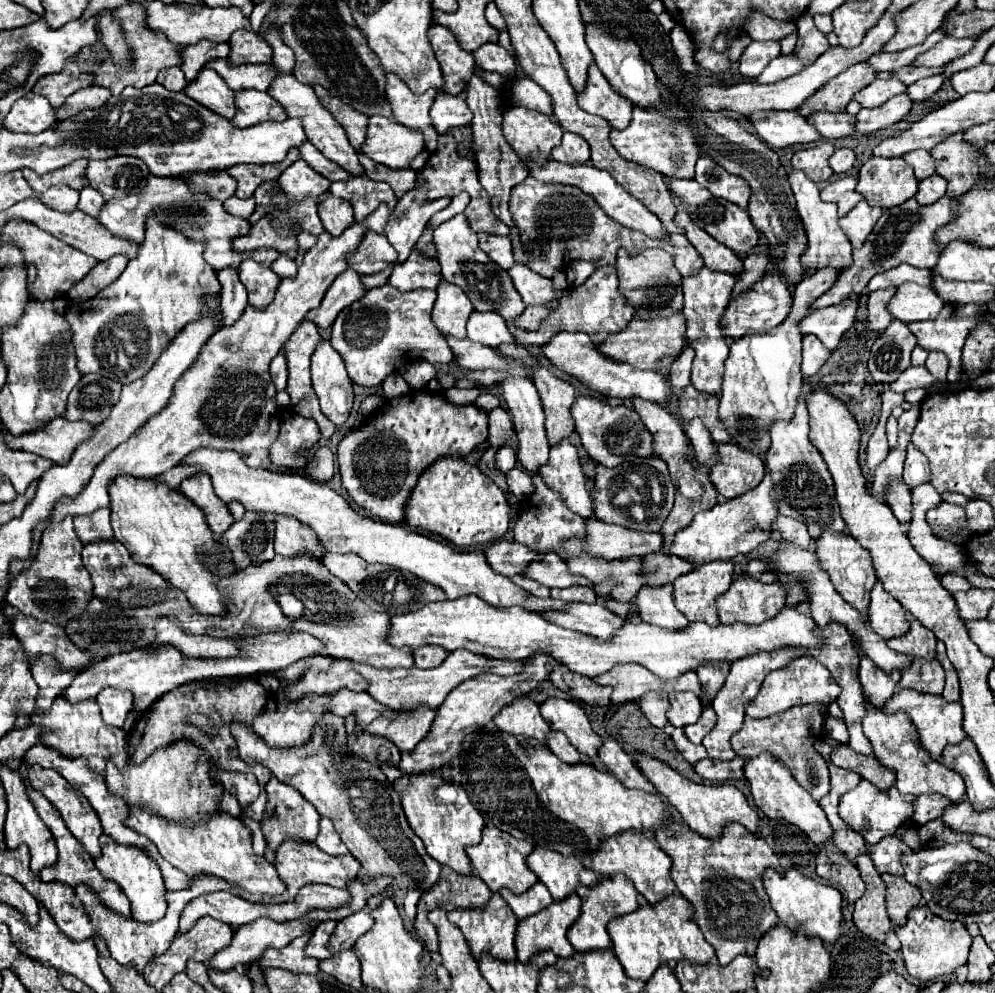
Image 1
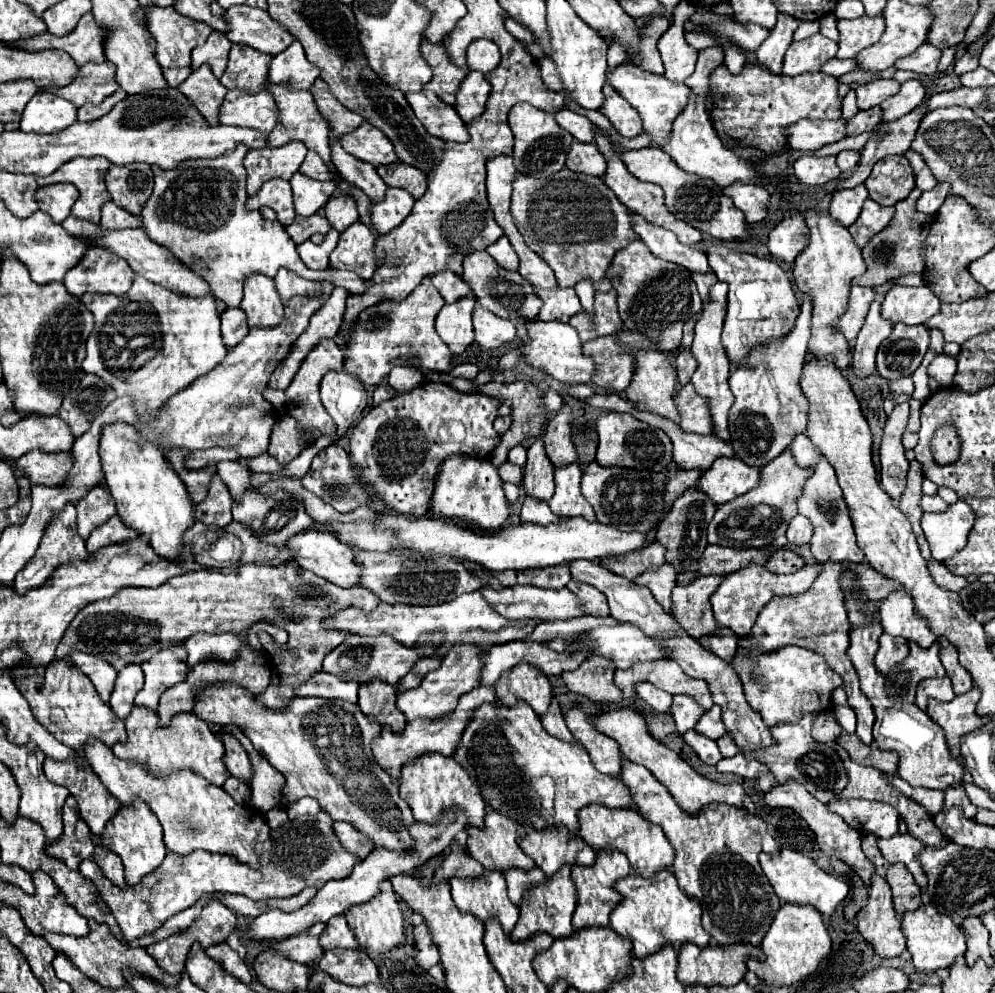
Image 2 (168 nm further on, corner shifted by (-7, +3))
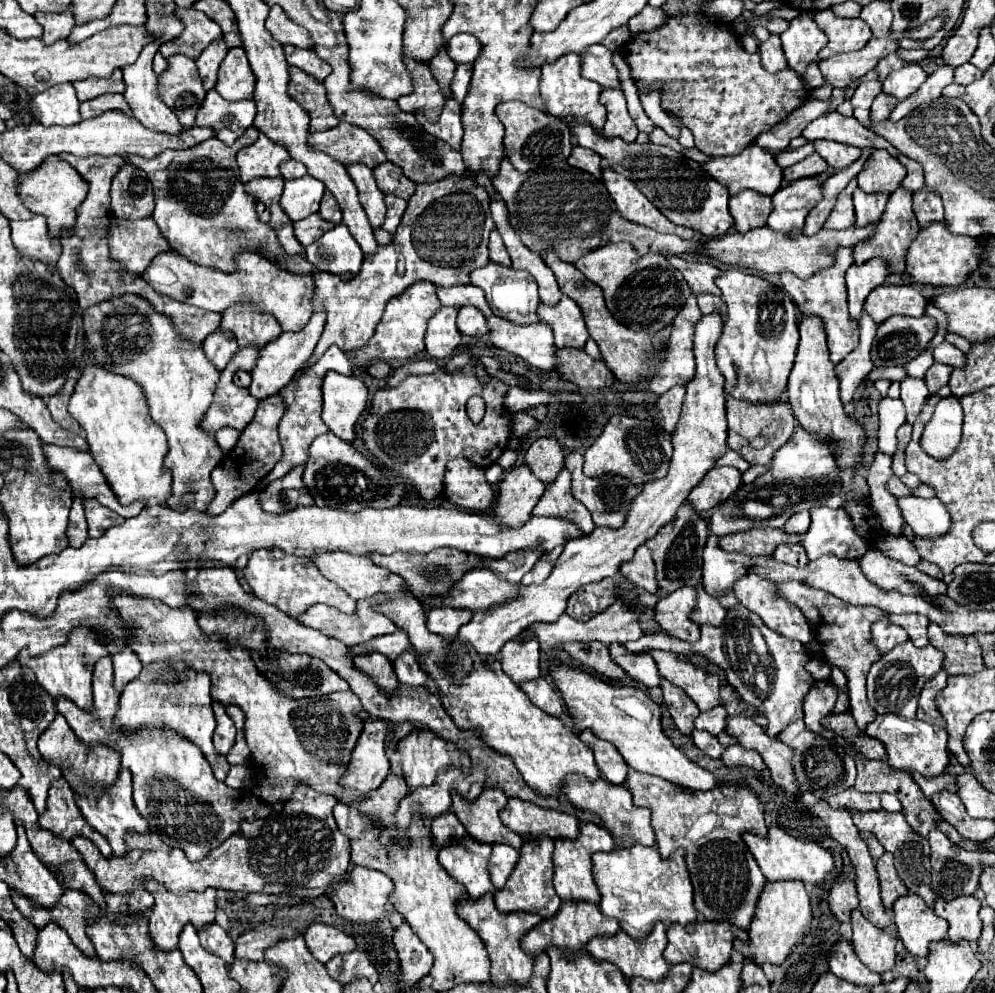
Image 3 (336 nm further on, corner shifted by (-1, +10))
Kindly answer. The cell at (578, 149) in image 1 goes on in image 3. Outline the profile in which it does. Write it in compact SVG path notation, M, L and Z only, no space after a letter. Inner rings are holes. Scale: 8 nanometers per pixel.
M573 146L571 156L567 158L567 162L579 170L585 170L589 174L593 174L595 178L601 178L601 156L595 154L593 150L585 150L581 146Z

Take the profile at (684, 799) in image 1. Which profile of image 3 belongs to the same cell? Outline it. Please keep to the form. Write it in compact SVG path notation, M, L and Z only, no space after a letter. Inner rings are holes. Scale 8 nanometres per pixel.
M553 666L551 672L579 732L589 728L599 738L615 744L615 748L623 754L625 762L633 770L661 776L687 790L713 790L715 786L719 786L711 772L691 762L663 734L661 710L643 690L633 686L611 686L583 670L569 666Z

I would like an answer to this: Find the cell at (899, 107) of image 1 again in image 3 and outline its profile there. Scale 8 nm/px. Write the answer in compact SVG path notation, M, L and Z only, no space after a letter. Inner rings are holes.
M907 64L905 68L889 74L883 82L883 92L889 96L895 96L899 102L909 98L923 82L927 74L921 70L919 64Z

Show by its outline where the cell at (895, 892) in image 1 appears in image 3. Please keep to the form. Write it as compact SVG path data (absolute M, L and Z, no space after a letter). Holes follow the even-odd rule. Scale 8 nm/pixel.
M885 852L879 860L877 860L877 874L879 874L879 884L881 884L881 898L885 904L885 910L891 912L893 902L901 896L907 894L907 888L903 884L903 880L899 878L895 866L893 866L893 854Z

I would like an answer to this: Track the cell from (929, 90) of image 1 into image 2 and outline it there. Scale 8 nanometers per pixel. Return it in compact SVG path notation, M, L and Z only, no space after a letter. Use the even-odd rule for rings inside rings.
M965 51L963 57L955 61L953 67L955 67L955 73L961 75L961 73L965 73L965 71L973 71L973 69L977 69L977 67L979 67L979 59L977 59L971 51Z

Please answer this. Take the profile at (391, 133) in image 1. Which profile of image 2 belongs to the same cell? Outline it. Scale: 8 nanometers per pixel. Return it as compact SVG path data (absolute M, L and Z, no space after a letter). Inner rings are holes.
M363 121L363 125L359 125L359 129L347 133L347 135L341 135L339 143L347 153L351 153L353 157L357 157L365 163L371 163L373 167L399 161L393 151L391 141L381 133L381 129L373 127L367 121Z

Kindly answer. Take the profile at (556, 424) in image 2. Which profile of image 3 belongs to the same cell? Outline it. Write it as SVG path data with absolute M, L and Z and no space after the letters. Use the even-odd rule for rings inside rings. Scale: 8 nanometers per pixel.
M537 438L525 454L525 464L539 480L547 484L553 482L557 470L565 468L565 454L555 438Z

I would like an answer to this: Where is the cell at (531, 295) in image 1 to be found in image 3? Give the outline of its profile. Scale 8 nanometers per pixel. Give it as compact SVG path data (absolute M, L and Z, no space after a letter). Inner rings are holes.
M563 294L555 306L541 302L537 308L537 316L553 326L557 348L561 346L583 348L585 346L589 332L587 332L581 308L569 296Z

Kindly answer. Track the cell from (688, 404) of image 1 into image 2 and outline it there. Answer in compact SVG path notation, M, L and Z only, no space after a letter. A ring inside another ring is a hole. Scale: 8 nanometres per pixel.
M691 383L677 391L675 405L677 405L679 417L681 417L679 427L685 433L699 433L699 435L711 435L713 433L709 405L703 397L699 397L695 393Z

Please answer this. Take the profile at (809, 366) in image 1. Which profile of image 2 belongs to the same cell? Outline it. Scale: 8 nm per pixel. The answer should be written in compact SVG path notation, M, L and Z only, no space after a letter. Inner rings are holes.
M809 211L805 215L809 227L809 247L795 259L793 263L793 283L801 293L807 293L813 303L813 319L811 319L811 339L809 353L815 357L835 357L835 365L839 369L847 369L851 365L851 347L843 333L833 325L847 311L849 287L851 281L865 273L865 261L861 257L859 245L855 245L849 231L833 221L829 215L819 215L817 211Z

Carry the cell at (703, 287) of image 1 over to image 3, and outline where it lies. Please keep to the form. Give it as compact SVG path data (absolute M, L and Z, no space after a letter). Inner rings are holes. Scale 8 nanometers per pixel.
M711 312L701 316L695 324L695 376L685 384L685 410L681 414L681 422L673 432L673 458L669 464L669 472L661 480L653 480L643 486L643 492L633 500L629 510L629 518L621 530L595 528L589 536L567 542L563 554L559 556L551 576L535 586L525 586L525 598L521 602L513 602L513 606L501 606L501 610L489 610L489 614L473 614L471 622L459 628L457 638L451 642L451 662L447 664L447 674L451 682L461 684L461 680L471 672L473 662L469 648L473 648L481 660L495 656L509 640L517 638L525 626L533 622L555 622L563 612L567 598L589 582L599 582L603 578L617 578L623 562L629 562L635 550L645 544L645 540L653 538L661 526L673 520L677 508L687 500L689 492L703 480L703 474L713 468L713 458L717 454L725 454L727 450L727 420L725 420L725 380L717 368L715 360L715 344L721 334L721 314Z

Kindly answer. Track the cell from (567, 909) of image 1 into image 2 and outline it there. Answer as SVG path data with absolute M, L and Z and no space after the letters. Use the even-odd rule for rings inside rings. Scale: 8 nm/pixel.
M563 865L563 869L559 869L559 873L555 873L555 877L547 877L541 885L529 887L527 893L523 893L523 899L519 903L519 921L517 921L515 929L511 931L513 941L523 941L539 931L545 931L553 937L569 937L573 933L571 915L577 907L577 899L575 899L577 893L575 893L575 885L569 877L569 873L571 873L571 867Z

